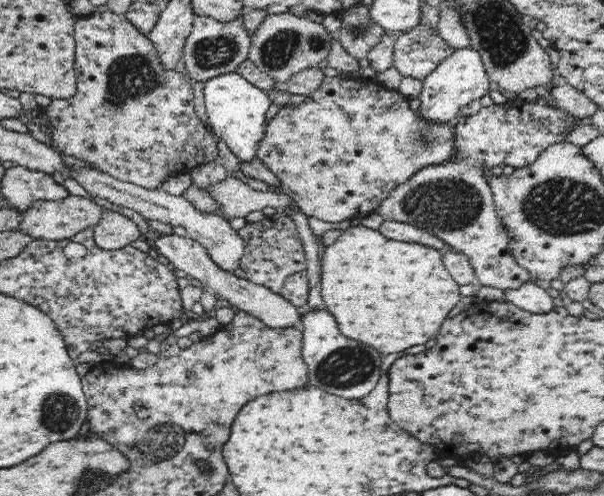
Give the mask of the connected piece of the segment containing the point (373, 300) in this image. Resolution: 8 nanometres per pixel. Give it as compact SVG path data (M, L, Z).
M358 225L349 226L325 249L322 257L322 297L326 309L336 315L340 331L346 337L366 343L380 353L400 353L437 339L448 313L462 297L458 282L450 277L442 263L442 253L428 245L392 241L378 230Z

